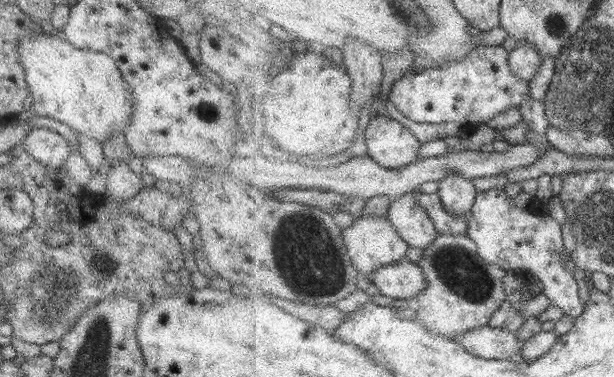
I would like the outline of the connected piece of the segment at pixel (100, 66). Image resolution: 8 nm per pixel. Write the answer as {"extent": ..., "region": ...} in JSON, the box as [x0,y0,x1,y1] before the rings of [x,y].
{"extent":[17,34,130,142],"region":[[[31,34],[31,36],[23,36],[23,38],[19,38],[19,42],[17,42],[17,54],[18,54],[18,63],[23,67],[23,76],[28,86],[30,97],[32,98],[32,105],[28,110],[31,116],[47,116],[47,118],[52,118],[53,120],[58,120],[63,124],[69,126],[76,135],[83,135],[86,137],[94,138],[97,142],[101,142],[105,140],[112,132],[121,131],[125,129],[125,126],[129,124],[130,120],[130,92],[128,92],[128,86],[126,86],[126,82],[122,80],[119,69],[116,68],[115,61],[105,53],[94,52],[91,50],[81,50],[79,48],[74,48],[66,42],[63,37],[56,34]]]}

